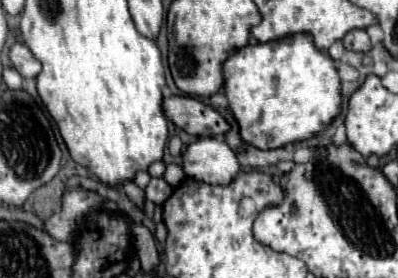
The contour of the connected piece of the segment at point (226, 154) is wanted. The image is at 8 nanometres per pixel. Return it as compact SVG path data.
M205 137L191 143L183 153L183 169L189 177L211 183L229 185L239 173L239 161L233 149L219 137Z

